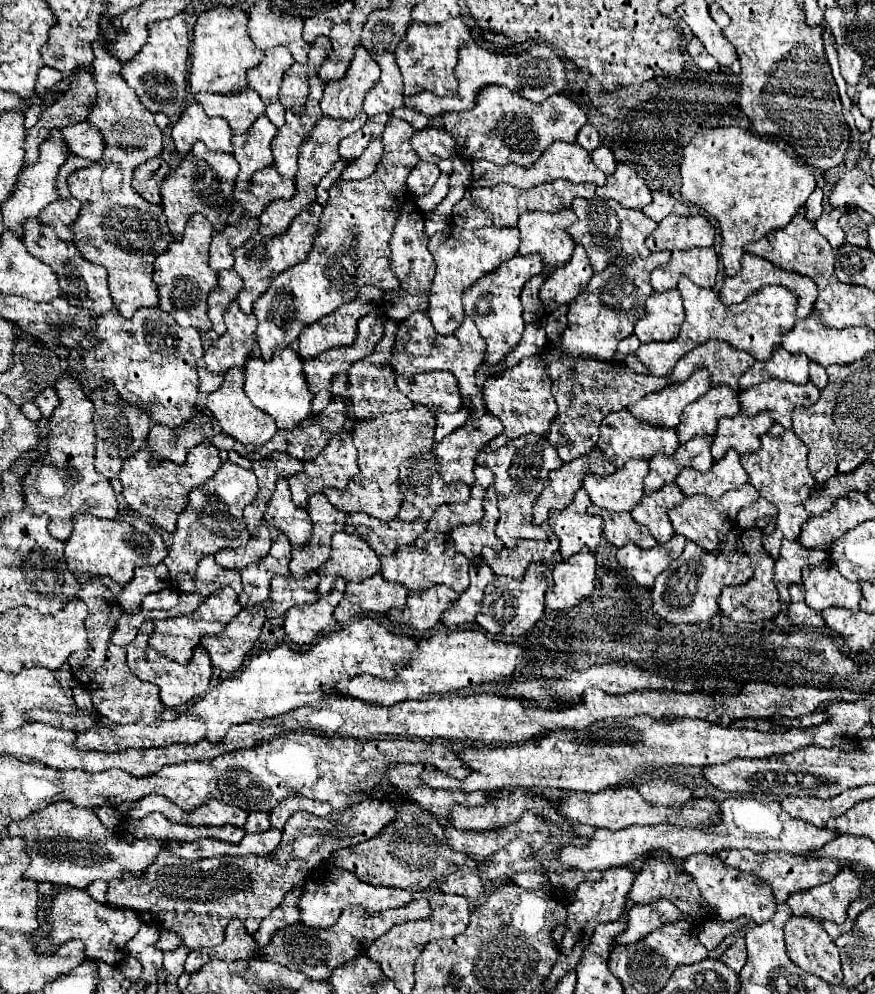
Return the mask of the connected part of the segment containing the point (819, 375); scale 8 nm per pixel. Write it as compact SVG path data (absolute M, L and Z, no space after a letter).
M811 362L811 366L809 366L809 376L811 376L811 380L813 380L819 388L823 388L823 386L827 384L827 372L825 372L825 368L823 368L821 364L817 364L817 362Z

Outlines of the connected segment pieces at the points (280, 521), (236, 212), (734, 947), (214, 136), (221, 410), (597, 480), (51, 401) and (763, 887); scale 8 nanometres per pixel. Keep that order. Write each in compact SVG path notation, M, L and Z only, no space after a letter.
M279 480L279 484L275 484L275 492L267 502L265 522L285 532L285 536L293 546L305 544L311 534L309 514L305 508L299 508L293 504L287 480Z
M275 164L255 172L249 188L233 186L233 214L231 220L239 216L259 218L261 210L279 198L291 198L295 194L295 182L279 176Z
M739 938L731 944L731 948L725 950L725 954L719 958L723 964L727 964L729 968L733 968L735 972L739 972L745 966L747 960L747 952L745 952L745 940Z
M191 104L173 126L171 138L179 154L187 154L197 140L205 142L209 150L233 152L231 128L221 116L207 116L199 104Z
M229 368L225 372L223 378L223 386L219 386L219 390L211 392L207 396L207 408L211 410L211 414L215 416L215 420L219 422L221 430L229 436L233 436L235 440L239 440L241 444L253 444L253 446L263 446L267 440L271 440L271 436L277 432L277 424L275 420L271 420L271 416L267 416L265 412L261 412L259 408L255 408L251 404L251 400L247 398L247 394L243 392L243 372L241 368Z
M635 458L613 476L585 476L583 488L593 504L611 512L631 512L643 496L643 480L647 472L649 462Z
M45 388L45 390L43 390L43 392L41 392L33 402L39 406L43 418L49 418L51 412L53 412L53 408L57 406L59 400L57 400L57 394L55 394L53 388Z
M694 854L679 862L679 870L687 872L691 876L691 880L699 886L701 894L707 898L707 902L711 904L711 908L723 918L723 920L735 920L737 916L745 914L749 916L753 922L763 924L767 922L773 914L775 914L775 900L771 896L771 890L767 888L767 884L759 884L755 876L747 876L741 874L729 866L725 866L717 856L707 854L707 862L705 862L705 854Z

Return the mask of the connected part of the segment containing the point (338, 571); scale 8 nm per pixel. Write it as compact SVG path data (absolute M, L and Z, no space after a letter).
M345 530L337 532L331 542L331 558L323 568L319 568L319 586L317 592L323 596L331 590L337 576L343 576L351 582L361 582L379 572L381 564L375 552L367 548L365 540L359 540Z

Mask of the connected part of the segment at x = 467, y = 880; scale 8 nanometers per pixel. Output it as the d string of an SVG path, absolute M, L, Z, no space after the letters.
M457 870L451 872L443 882L439 882L439 890L447 892L447 894L459 894L465 898L475 898L475 896L483 894L483 884L475 872Z

